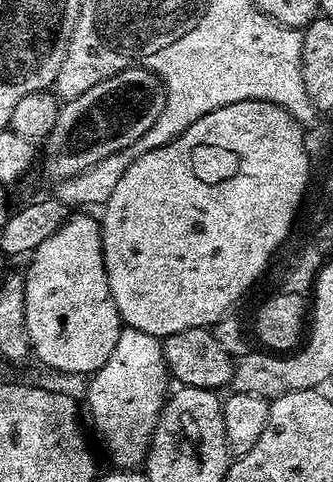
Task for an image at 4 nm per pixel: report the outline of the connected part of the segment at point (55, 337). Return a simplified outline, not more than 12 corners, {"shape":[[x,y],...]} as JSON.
{"shape":[[70,215],[31,254],[34,357],[97,372],[123,327],[101,226]]}

